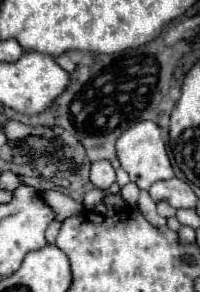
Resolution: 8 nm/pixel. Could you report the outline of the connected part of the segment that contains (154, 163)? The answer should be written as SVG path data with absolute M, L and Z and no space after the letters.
M151 120L139 122L131 126L125 134L121 134L121 138L117 140L117 158L121 162L121 168L131 176L131 182L135 182L143 190L149 190L151 184L159 180L167 180L175 176L165 144L161 140L161 128Z

